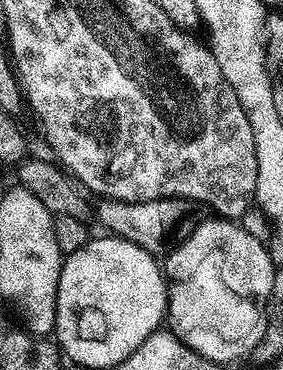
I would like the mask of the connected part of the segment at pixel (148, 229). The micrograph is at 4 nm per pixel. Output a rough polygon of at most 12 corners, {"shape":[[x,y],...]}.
{"shape":[[104,198],[94,218],[109,235],[154,256],[191,231],[201,207],[189,198],[119,202]]}

